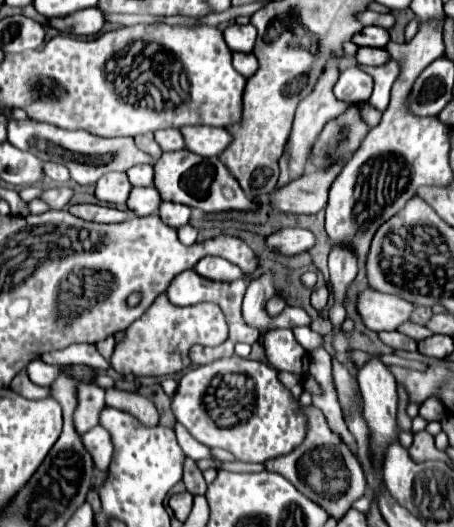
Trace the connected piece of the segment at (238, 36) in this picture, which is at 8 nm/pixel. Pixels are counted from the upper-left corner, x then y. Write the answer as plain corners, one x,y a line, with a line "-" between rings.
233,24
233,26
229,26
229,28
223,32
223,36
225,36
227,46
229,46
233,52
253,52
257,30
255,30
251,24
247,24
247,26

